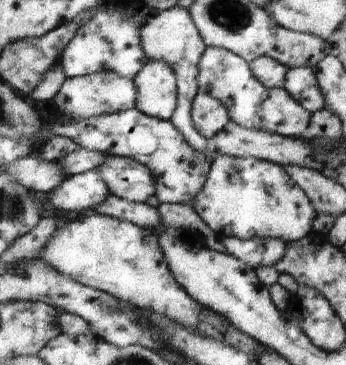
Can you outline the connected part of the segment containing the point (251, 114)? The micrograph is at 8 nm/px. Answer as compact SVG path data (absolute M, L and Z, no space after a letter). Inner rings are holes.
M207 47L199 62L199 93L206 93L218 99L230 113L231 122L244 128L278 133L286 137L306 135L312 112L308 112L284 88L268 88L251 71L249 62L228 49Z

